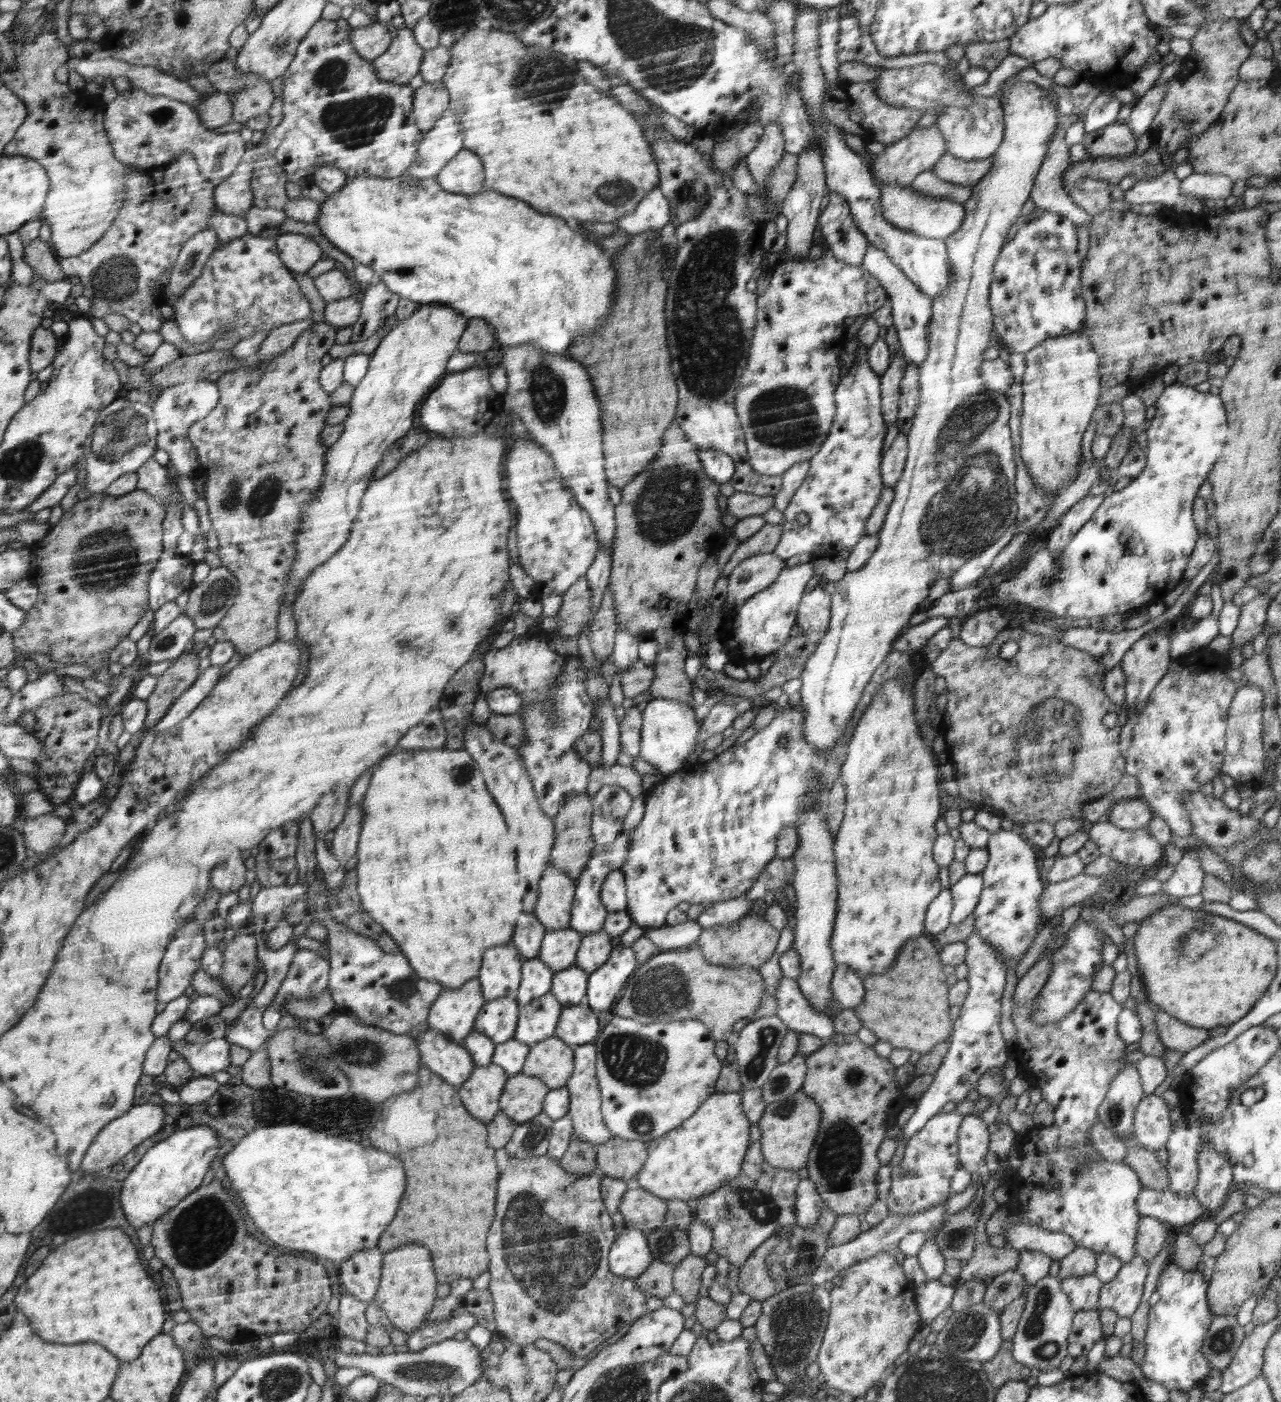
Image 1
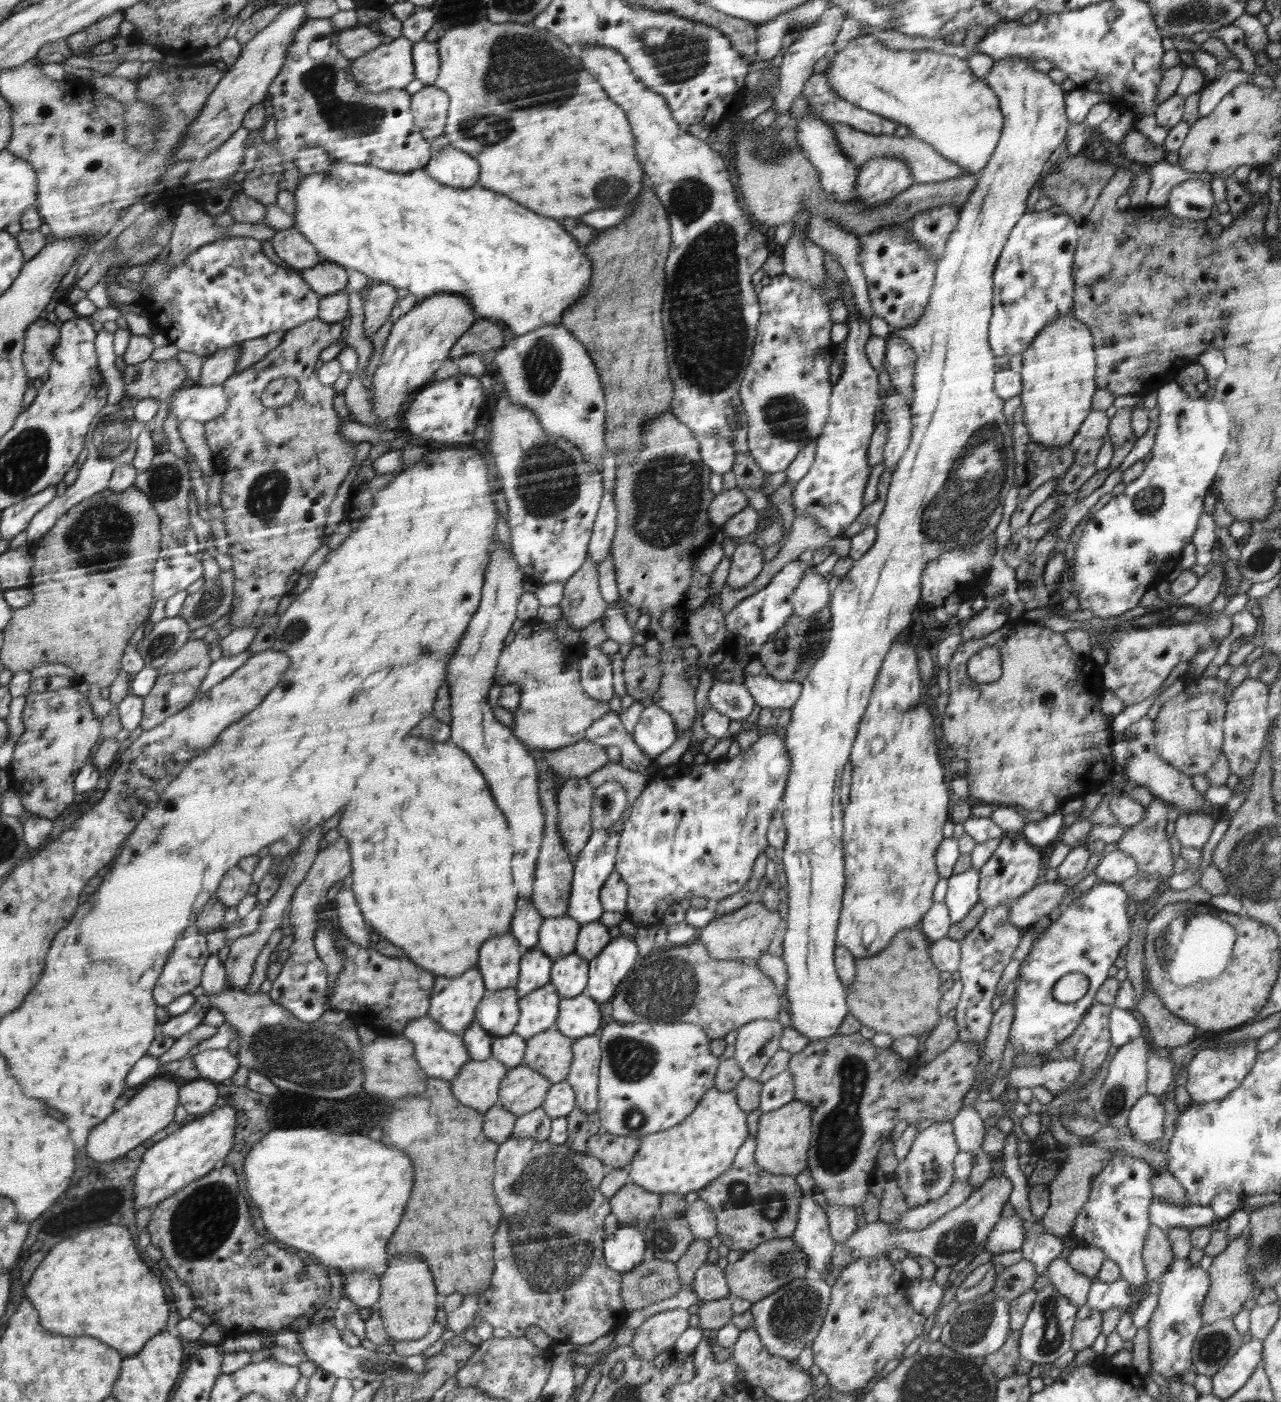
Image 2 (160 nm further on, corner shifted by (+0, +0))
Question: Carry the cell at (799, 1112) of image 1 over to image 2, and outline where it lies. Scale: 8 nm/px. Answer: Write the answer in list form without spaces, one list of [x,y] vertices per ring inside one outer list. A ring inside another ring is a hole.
[[[794,1099],[792,1102],[761,1113],[759,1118],[756,1160],[758,1166],[774,1175],[797,1176],[808,1168],[808,1152],[811,1141],[812,1109],[807,1102]]]

